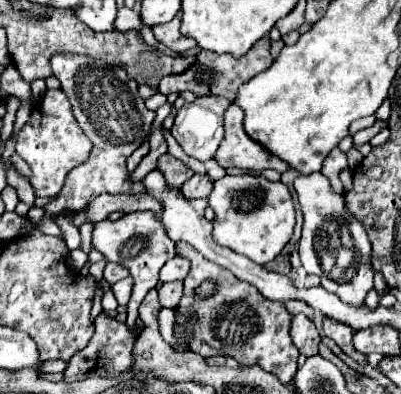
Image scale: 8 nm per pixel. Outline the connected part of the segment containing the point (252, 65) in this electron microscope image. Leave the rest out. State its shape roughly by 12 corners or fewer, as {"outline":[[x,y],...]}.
{"outline":[[269,35],[239,59],[201,51],[189,71],[161,79],[163,95],[233,101],[271,67]]}

